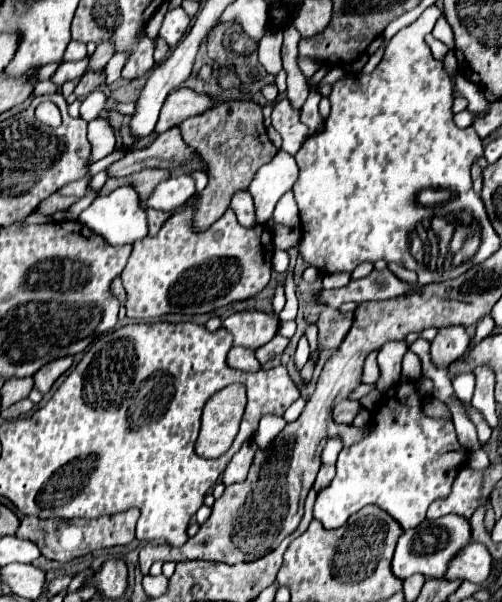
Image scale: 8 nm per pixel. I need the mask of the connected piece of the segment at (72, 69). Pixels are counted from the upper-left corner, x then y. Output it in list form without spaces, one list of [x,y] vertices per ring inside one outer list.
[[[88,56],[80,62],[62,62],[58,66],[58,70],[52,74],[50,82],[54,82],[56,86],[62,86],[66,80],[74,80],[74,78],[82,76],[86,70],[86,64],[88,64]]]

